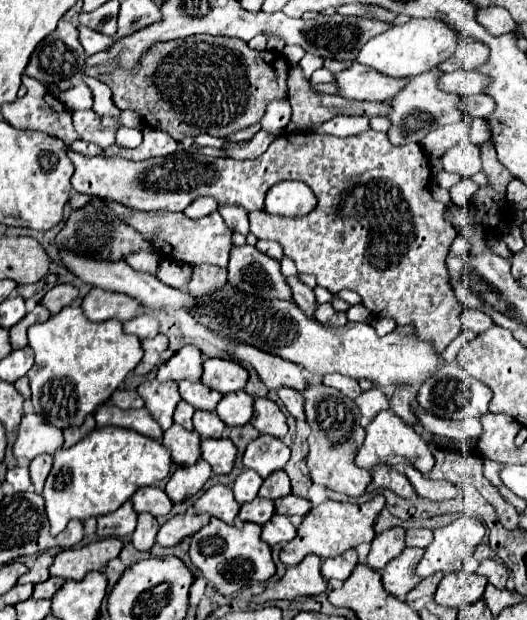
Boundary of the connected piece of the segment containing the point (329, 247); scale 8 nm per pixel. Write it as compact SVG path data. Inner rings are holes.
M368 130L368 132L362 132L362 134L356 134L356 136L346 136L346 138L338 138L338 136L330 136L330 134L316 134L316 132L286 132L282 134L280 138L276 138L270 148L260 156L260 158L254 158L254 160L236 160L236 158L210 158L210 156L202 156L202 154L192 154L192 156L184 156L184 152L178 152L176 154L170 154L166 158L150 158L150 160L142 160L142 162L134 162L134 160L126 160L122 156L82 156L74 150L66 150L68 158L72 160L76 172L72 176L72 186L78 194L88 194L88 196L98 196L102 200L114 200L118 204L124 204L128 208L134 208L134 210L170 210L170 212L182 212L194 198L200 198L200 196L212 196L218 200L218 204L240 204L244 208L262 208L264 206L264 198L266 198L266 192L276 184L276 182L282 182L282 180L300 180L304 184L308 184L316 198L318 198L318 206L314 208L314 212L302 216L287 218L282 216L274 216L274 214L268 214L264 210L256 210L252 214L252 234L260 240L276 240L282 244L284 248L284 254L288 258L294 260L296 268L300 272L306 272L306 274L314 274L316 280L318 280L318 286L322 288L328 288L328 292L336 294L344 288L350 288L354 292L358 292L362 296L362 306L366 306L374 316L378 318L392 318L396 322L396 326L406 326L406 324L412 324L414 330L416 330L416 338L422 340L422 342L430 342L434 346L434 350L438 354L442 354L442 350L458 336L458 332L462 330L462 320L460 320L460 312L462 312L462 304L458 302L458 298L452 294L452 288L448 284L448 272L446 272L446 256L450 252L450 246L456 238L456 230L450 222L446 222L444 214L446 214L446 206L436 202L430 194L430 166L428 166L428 156L426 152L420 148L420 144L406 144L406 146L392 146L388 136L384 132L374 132L374 130Z

